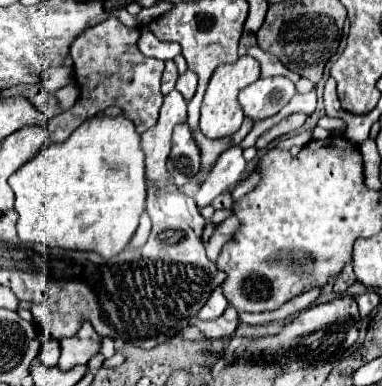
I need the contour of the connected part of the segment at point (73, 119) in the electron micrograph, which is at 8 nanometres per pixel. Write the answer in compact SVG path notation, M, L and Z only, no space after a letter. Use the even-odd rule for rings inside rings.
M109 18L75 38L75 42L71 44L71 58L75 68L73 76L81 90L81 96L71 110L61 112L49 120L49 144L63 142L83 120L95 116L99 110L105 110L107 106L121 108L123 116L135 122L139 134L157 124L157 114L163 102L159 90L163 62L157 58L143 56L137 48L137 40L139 28L127 28L115 18Z

